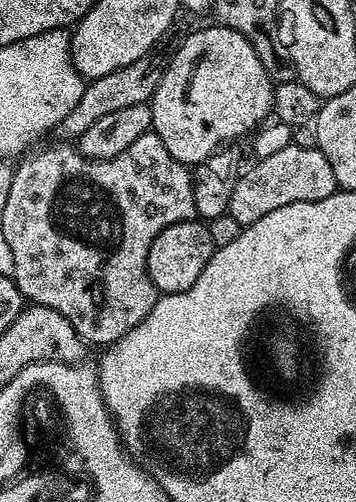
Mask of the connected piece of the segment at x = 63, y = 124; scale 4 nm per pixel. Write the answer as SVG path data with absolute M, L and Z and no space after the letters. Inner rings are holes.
M172 30L166 32L164 36L156 42L137 62L129 62L129 66L121 66L121 70L113 70L113 74L105 74L101 78L90 81L84 87L81 94L81 102L61 118L57 129L58 139L63 142L78 141L80 136L97 122L97 118L102 118L105 114L113 114L113 110L122 110L125 106L137 106L150 101L151 96L161 86L161 78L165 78L165 70L173 58L173 54L179 49L180 33Z

